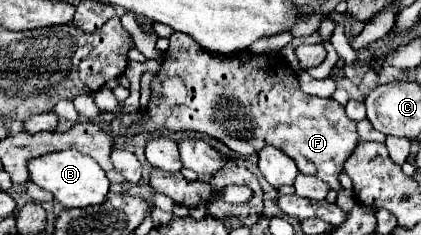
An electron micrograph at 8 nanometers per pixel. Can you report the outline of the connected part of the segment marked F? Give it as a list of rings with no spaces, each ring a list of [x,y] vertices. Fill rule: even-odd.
[[[174,32],[162,68],[154,76],[146,112],[138,124],[122,130],[122,134],[142,130],[148,134],[164,130],[204,132],[240,156],[256,154],[262,146],[272,144],[296,160],[302,174],[314,174],[330,184],[338,192],[336,204],[344,212],[350,212],[356,204],[354,196],[340,194],[344,190],[338,182],[342,164],[358,144],[356,122],[346,116],[344,106],[334,98],[304,94],[294,70],[286,66],[284,58],[252,54],[250,50],[242,50],[232,58],[212,56],[192,36]]]

